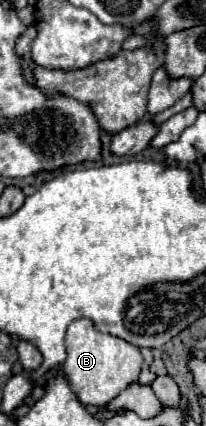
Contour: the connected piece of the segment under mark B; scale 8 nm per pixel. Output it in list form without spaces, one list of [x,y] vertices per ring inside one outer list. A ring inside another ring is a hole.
[[[78,319],[70,323],[66,331],[66,361],[62,363],[64,375],[72,385],[72,391],[84,405],[106,405],[124,387],[138,381],[142,367],[142,355],[138,347],[124,339],[100,333],[92,319]]]

